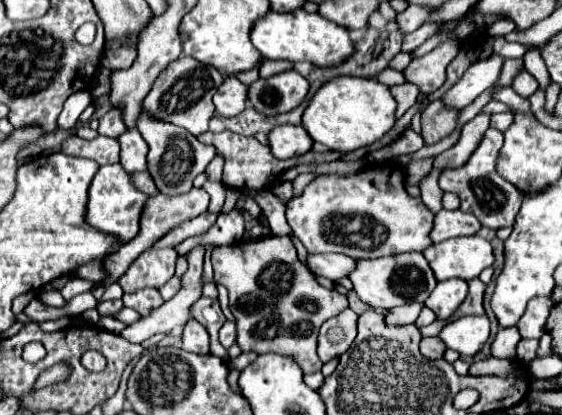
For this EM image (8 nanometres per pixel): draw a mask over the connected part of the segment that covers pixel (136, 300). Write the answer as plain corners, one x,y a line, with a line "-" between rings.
144,288
144,290
138,290
134,294
124,294
122,300
124,300
124,306
134,308
142,316
148,314
150,310
154,310
156,306
160,306
164,302
156,288

